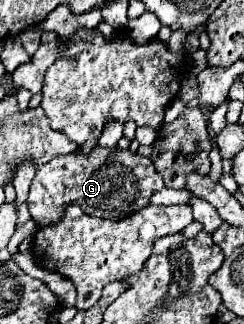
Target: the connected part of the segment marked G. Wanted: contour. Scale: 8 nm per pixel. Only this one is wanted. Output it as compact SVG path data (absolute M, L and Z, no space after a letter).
M97 146L97 150L93 150L87 158L79 158L77 154L67 154L67 156L55 156L51 162L37 166L37 174L31 182L27 206L29 206L29 212L37 226L57 224L63 218L65 208L69 204L77 204L89 216L121 220L125 216L131 216L131 214L143 210L149 204L151 196L157 194L161 188L163 188L163 178L159 178L159 174L151 166L149 158L137 156L137 154L133 154L129 150L121 150L121 148L99 148Z

